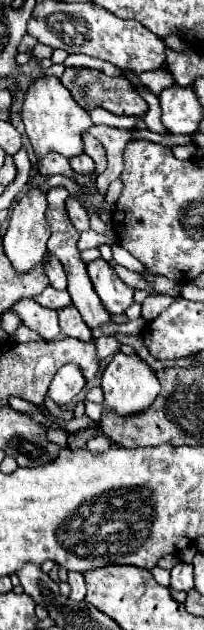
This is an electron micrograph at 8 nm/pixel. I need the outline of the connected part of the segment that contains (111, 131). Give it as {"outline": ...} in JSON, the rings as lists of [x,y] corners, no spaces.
{"outline":[[[92,125],[86,133],[96,137],[108,153],[108,169],[96,177],[98,191],[102,195],[106,195],[108,185],[122,173],[122,151],[124,151],[126,143],[130,141],[130,131],[122,131],[122,129],[114,129],[114,127],[106,127],[106,125]]]}

